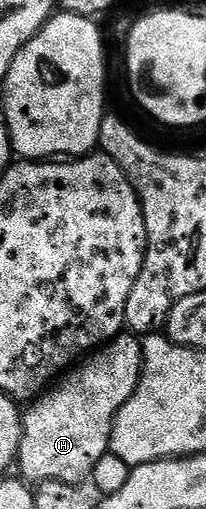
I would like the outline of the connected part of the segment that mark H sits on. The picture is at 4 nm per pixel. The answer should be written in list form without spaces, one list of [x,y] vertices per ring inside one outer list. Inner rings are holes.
[[[120,334],[102,345],[101,350],[88,355],[78,366],[72,367],[58,383],[48,387],[38,398],[30,401],[23,414],[23,437],[17,461],[18,471],[23,471],[22,479],[27,482],[56,480],[82,485],[82,480],[86,481],[90,477],[93,466],[97,466],[97,462],[101,462],[103,455],[109,451],[115,415],[137,390],[142,370],[143,345],[140,337],[135,334]]]

